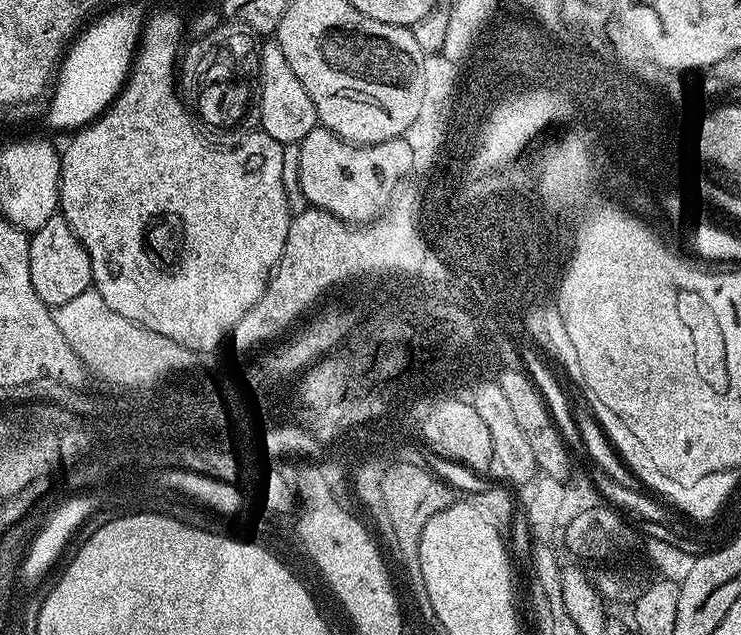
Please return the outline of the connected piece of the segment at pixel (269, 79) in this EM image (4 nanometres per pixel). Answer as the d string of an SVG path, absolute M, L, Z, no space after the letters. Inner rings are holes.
M275 42L266 43L260 50L260 122L259 127L270 138L280 144L299 144L310 130L318 127L314 102L306 94L306 86L298 82L298 74L290 70L282 46Z

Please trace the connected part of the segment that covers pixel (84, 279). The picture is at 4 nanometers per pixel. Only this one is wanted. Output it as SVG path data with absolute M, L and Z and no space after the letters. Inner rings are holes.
M57 214L36 232L31 233L30 246L30 282L34 282L34 290L38 290L38 298L49 306L62 302L70 302L70 298L78 298L78 294L89 291L93 287L90 254L84 243L70 230L63 216Z

